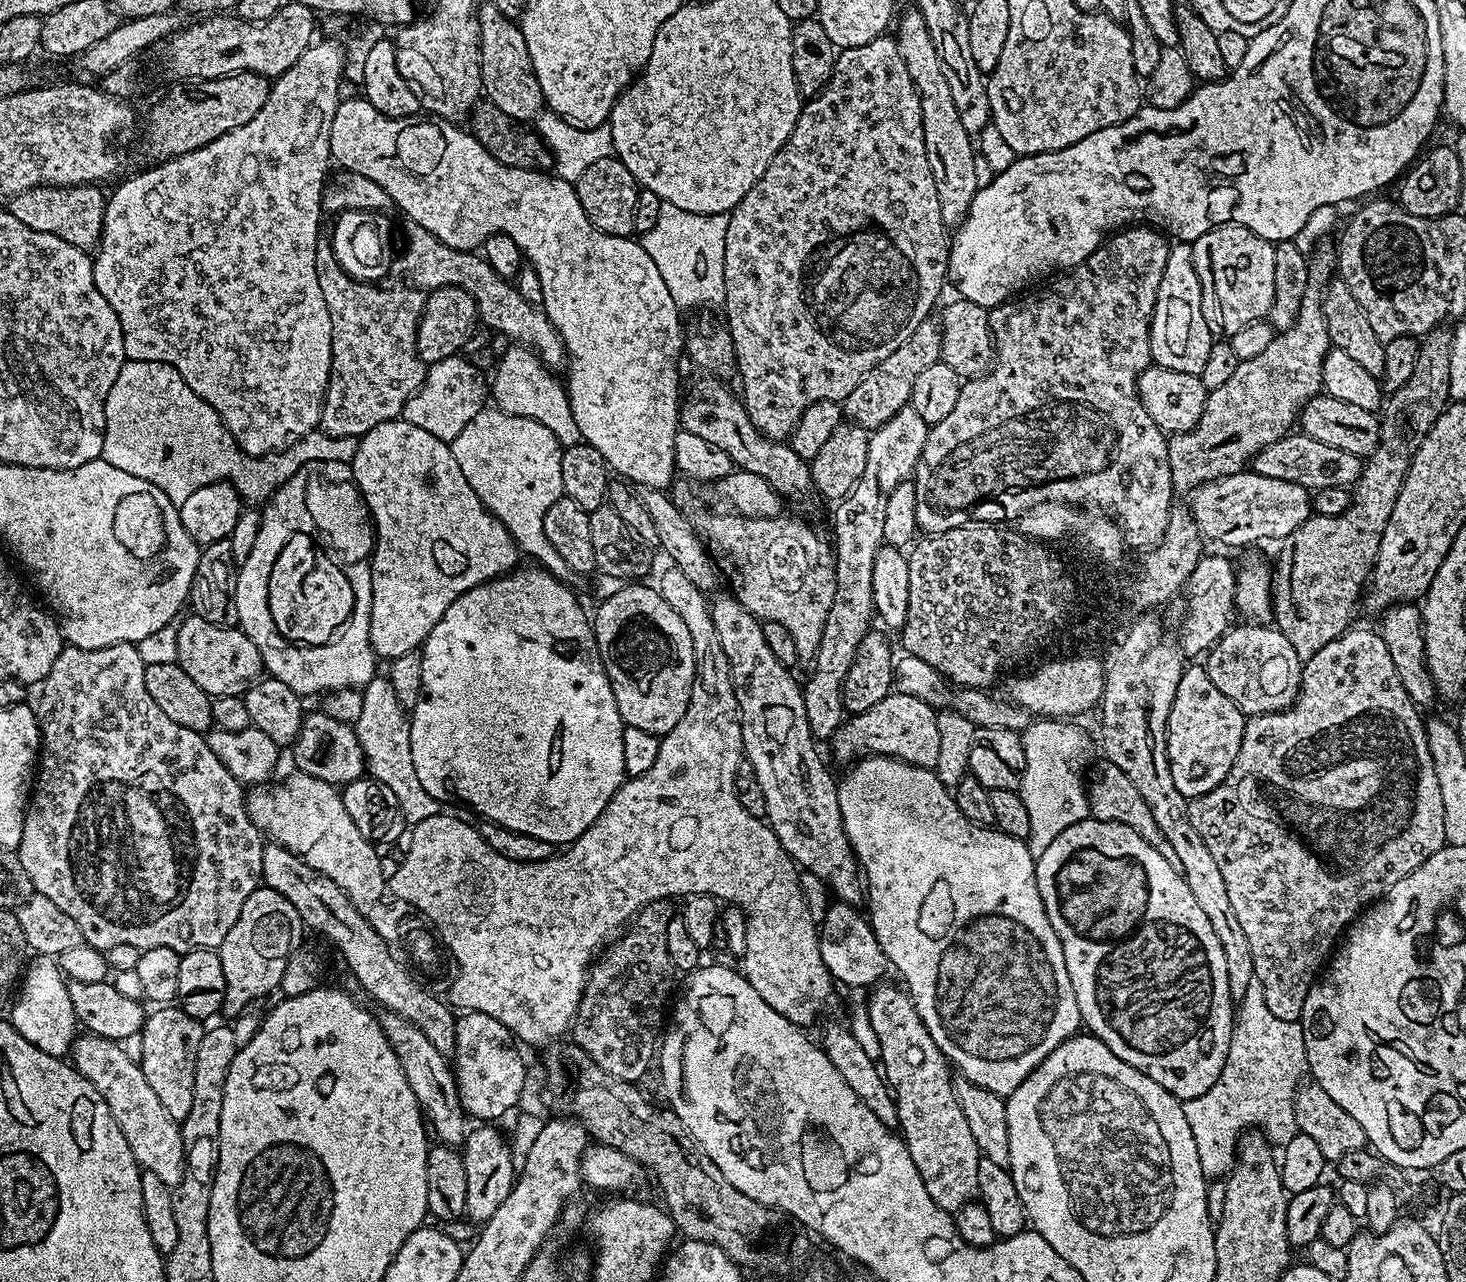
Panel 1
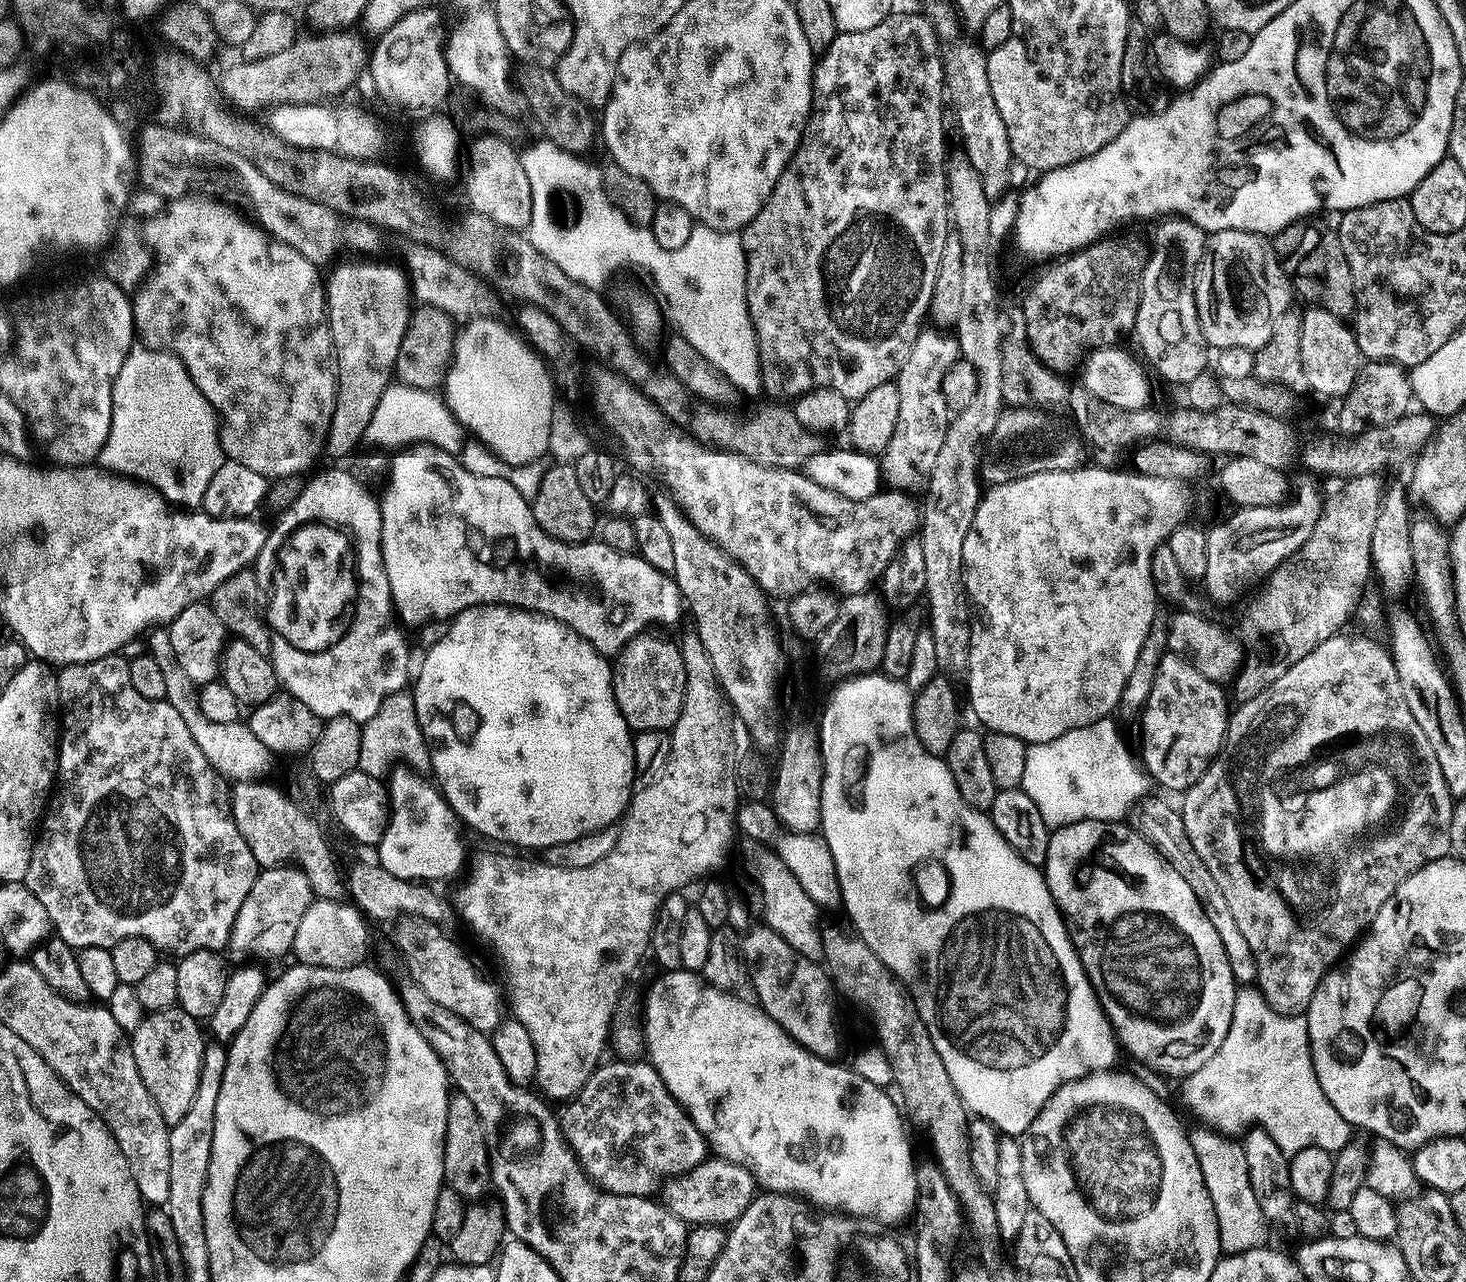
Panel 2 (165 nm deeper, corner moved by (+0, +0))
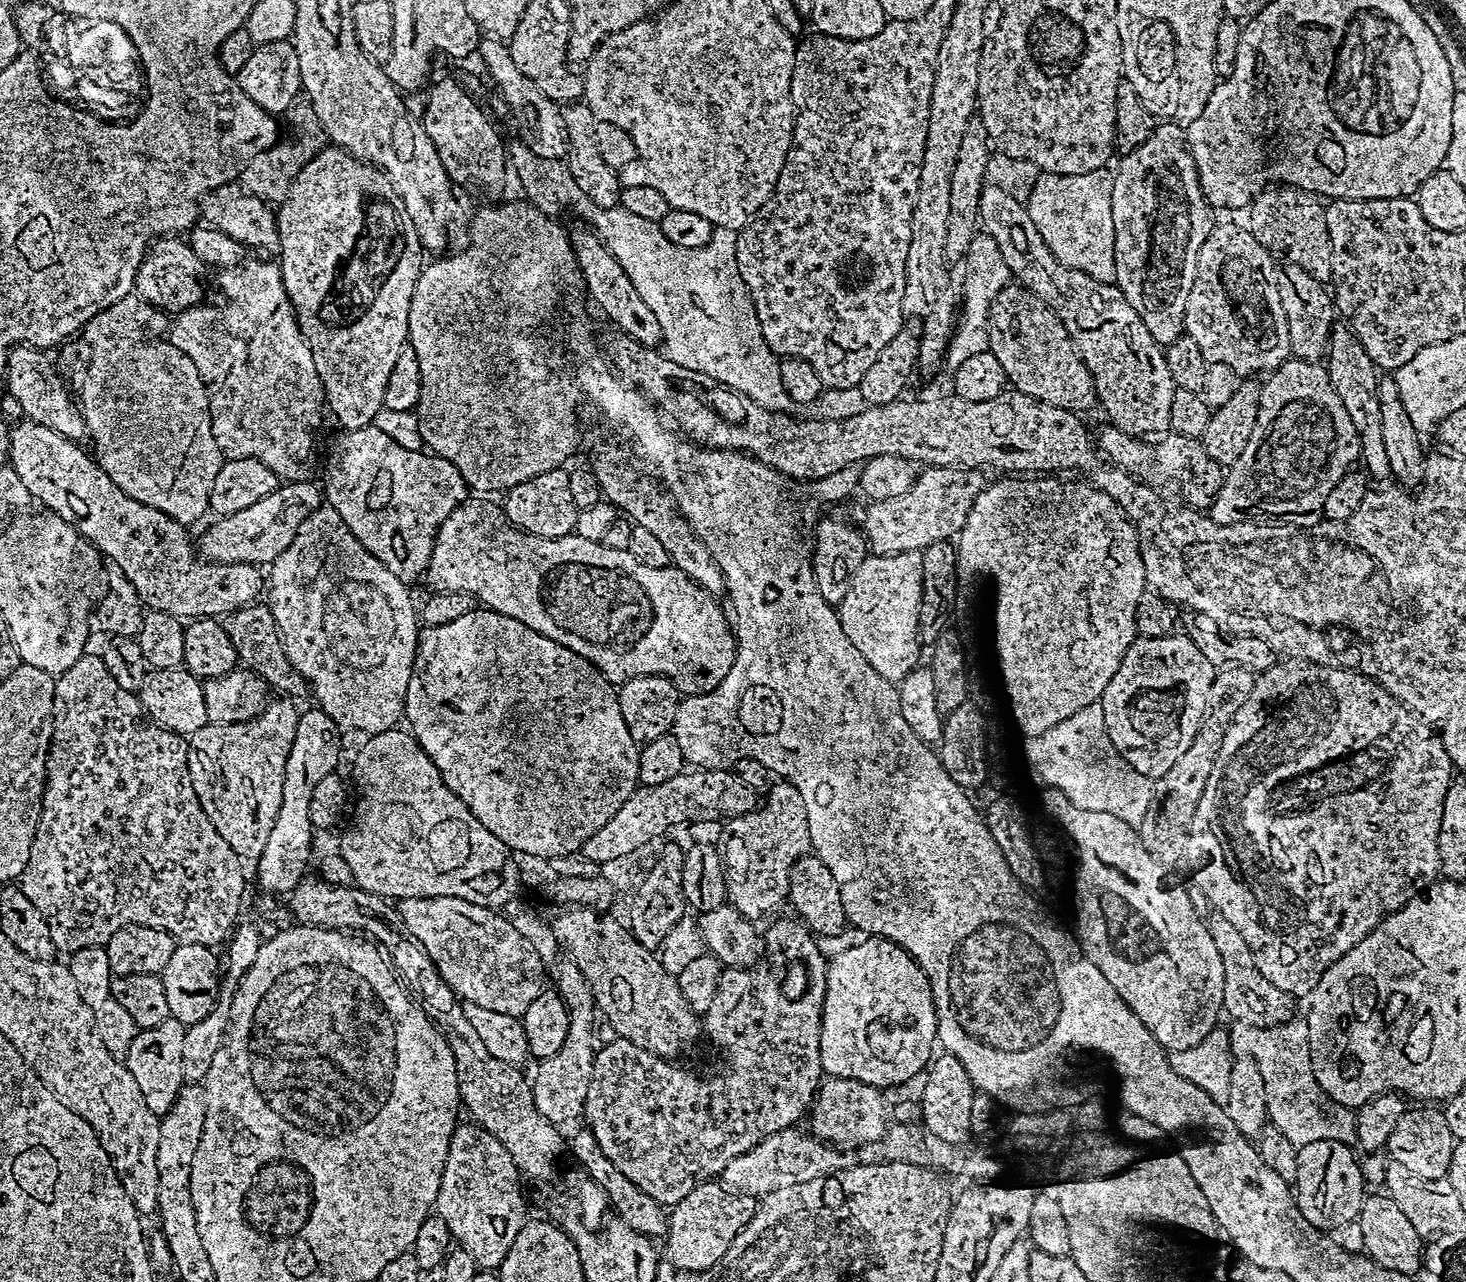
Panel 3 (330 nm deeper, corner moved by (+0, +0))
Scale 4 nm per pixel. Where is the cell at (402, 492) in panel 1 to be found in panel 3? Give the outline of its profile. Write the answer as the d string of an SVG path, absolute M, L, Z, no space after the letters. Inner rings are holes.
M465 502L459 508L453 508L441 519L436 536L436 544L433 546L433 554L429 560L426 573L426 581L432 587L433 593L464 593L472 600L479 602L487 611L506 614L510 618L518 618L522 626L530 626L538 634L574 650L586 662L590 662L596 667L613 686L619 686L627 682L642 678L643 676L664 676L672 681L677 692L684 696L704 696L708 692L719 689L721 682L730 674L730 670L736 661L736 634L729 617L720 610L717 600L711 593L699 588L689 576L685 576L682 570L674 566L663 568L662 570L650 570L650 566L642 566L642 562L634 562L634 558L628 551L610 550L605 548L601 541L590 541L583 536L571 535L557 540L544 540L542 537L531 536L526 532L521 532L509 522L503 511L492 504L472 504Z

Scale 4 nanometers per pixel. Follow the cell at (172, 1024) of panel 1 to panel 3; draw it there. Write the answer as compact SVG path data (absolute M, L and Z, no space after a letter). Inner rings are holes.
M170 1018L162 1026L137 1031L134 1042L130 1042L128 1069L134 1074L134 1082L138 1082L138 1090L142 1090L142 1098L146 1098L146 1106L158 1117L171 1110L186 1083L182 1070L185 1029L185 1025Z

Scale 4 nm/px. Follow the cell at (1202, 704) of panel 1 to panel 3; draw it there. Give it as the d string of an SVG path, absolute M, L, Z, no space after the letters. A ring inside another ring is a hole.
M1186 634L1162 638L1140 636L1133 640L1114 678L1110 680L1110 686L1106 686L1098 701L1106 722L1106 734L1110 734L1110 742L1116 753L1131 768L1138 770L1138 774L1147 776L1153 782L1159 781L1176 765L1178 758L1190 750L1190 742L1194 742L1194 734L1198 734L1208 713L1208 699L1217 671Z

